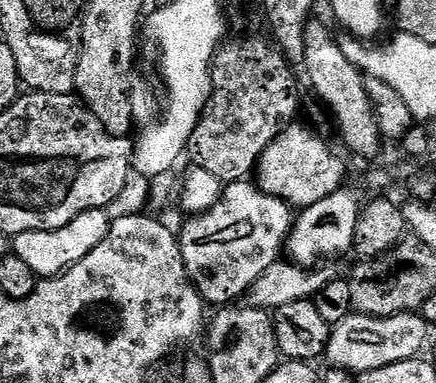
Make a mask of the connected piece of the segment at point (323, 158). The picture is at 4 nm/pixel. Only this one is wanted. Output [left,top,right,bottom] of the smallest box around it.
[257,124,347,208]

